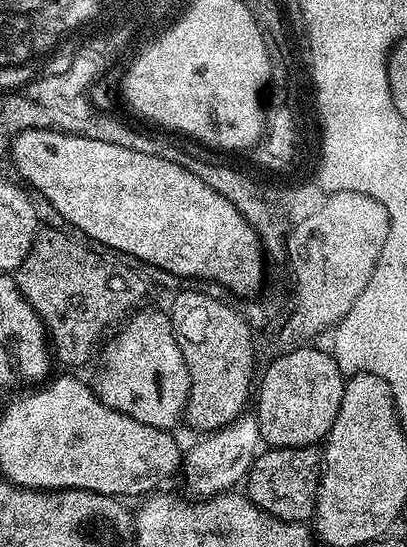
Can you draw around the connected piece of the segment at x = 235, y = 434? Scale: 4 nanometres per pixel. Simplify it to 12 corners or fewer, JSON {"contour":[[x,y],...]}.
{"contour":[[254,414],[204,434],[181,468],[191,497],[242,484],[261,447]]}

